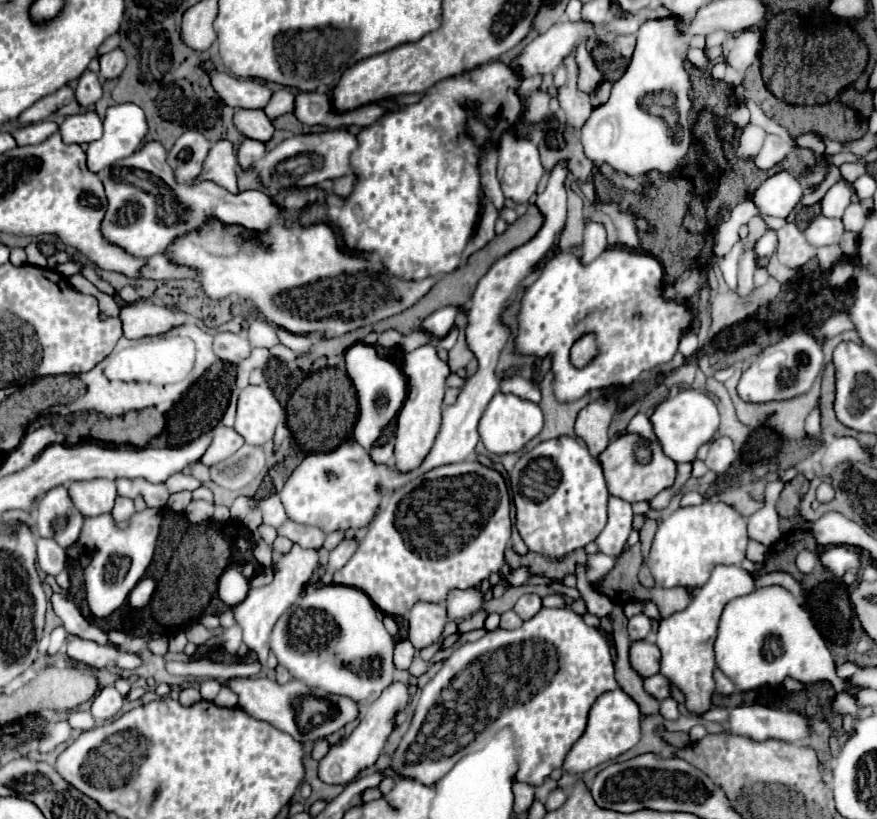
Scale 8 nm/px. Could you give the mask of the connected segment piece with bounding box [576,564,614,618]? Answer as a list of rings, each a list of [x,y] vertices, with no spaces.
[[[576,564],[576,580],[578,580],[578,590],[580,590],[580,596],[588,608],[590,614],[596,614],[598,618],[606,618],[610,616],[610,612],[614,610],[614,602],[606,596],[606,594],[600,594],[598,590],[590,588],[588,586],[588,580],[586,580],[586,572],[584,572],[584,566]]]

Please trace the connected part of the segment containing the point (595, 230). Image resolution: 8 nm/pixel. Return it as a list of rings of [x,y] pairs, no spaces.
[[[584,222],[584,252],[582,264],[590,264],[608,248],[605,228],[596,222]]]

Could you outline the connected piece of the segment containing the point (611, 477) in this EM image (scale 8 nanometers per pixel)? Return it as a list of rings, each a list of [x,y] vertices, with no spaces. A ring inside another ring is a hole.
[[[626,432],[626,434],[616,436],[616,438],[606,446],[606,450],[598,456],[598,460],[600,460],[602,468],[604,468],[604,476],[606,476],[610,494],[612,494],[612,496],[618,496],[618,498],[622,498],[622,500],[626,500],[626,502],[630,502],[630,504],[654,498],[660,490],[672,486],[674,480],[676,480],[674,462],[662,454],[660,444],[656,444],[654,440],[644,438],[644,436],[640,436],[640,434],[634,434],[634,432]],[[642,444],[646,444],[646,448],[650,448],[650,462],[642,462],[642,460],[638,460],[638,456],[636,456],[636,450],[638,450]]]

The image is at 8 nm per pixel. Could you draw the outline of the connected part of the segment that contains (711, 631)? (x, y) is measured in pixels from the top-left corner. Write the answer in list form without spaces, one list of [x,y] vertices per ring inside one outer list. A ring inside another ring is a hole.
[[[716,566],[708,582],[694,594],[688,608],[662,618],[658,624],[656,646],[662,652],[660,674],[664,674],[674,686],[678,686],[686,696],[686,706],[692,712],[704,712],[710,706],[710,696],[714,692],[714,638],[720,614],[728,600],[744,596],[754,590],[752,576],[740,566]]]

